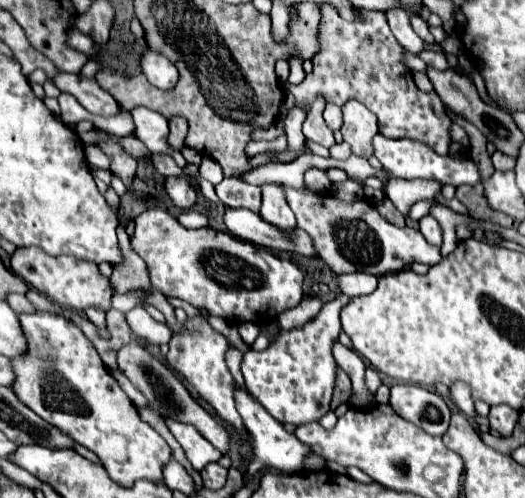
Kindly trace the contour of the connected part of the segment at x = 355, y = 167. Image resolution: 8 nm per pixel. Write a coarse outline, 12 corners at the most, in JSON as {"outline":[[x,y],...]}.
{"outline":[[354,154],[346,161],[334,159],[329,168],[346,171],[348,179],[364,187],[370,176],[384,185],[388,176],[367,159]]}

